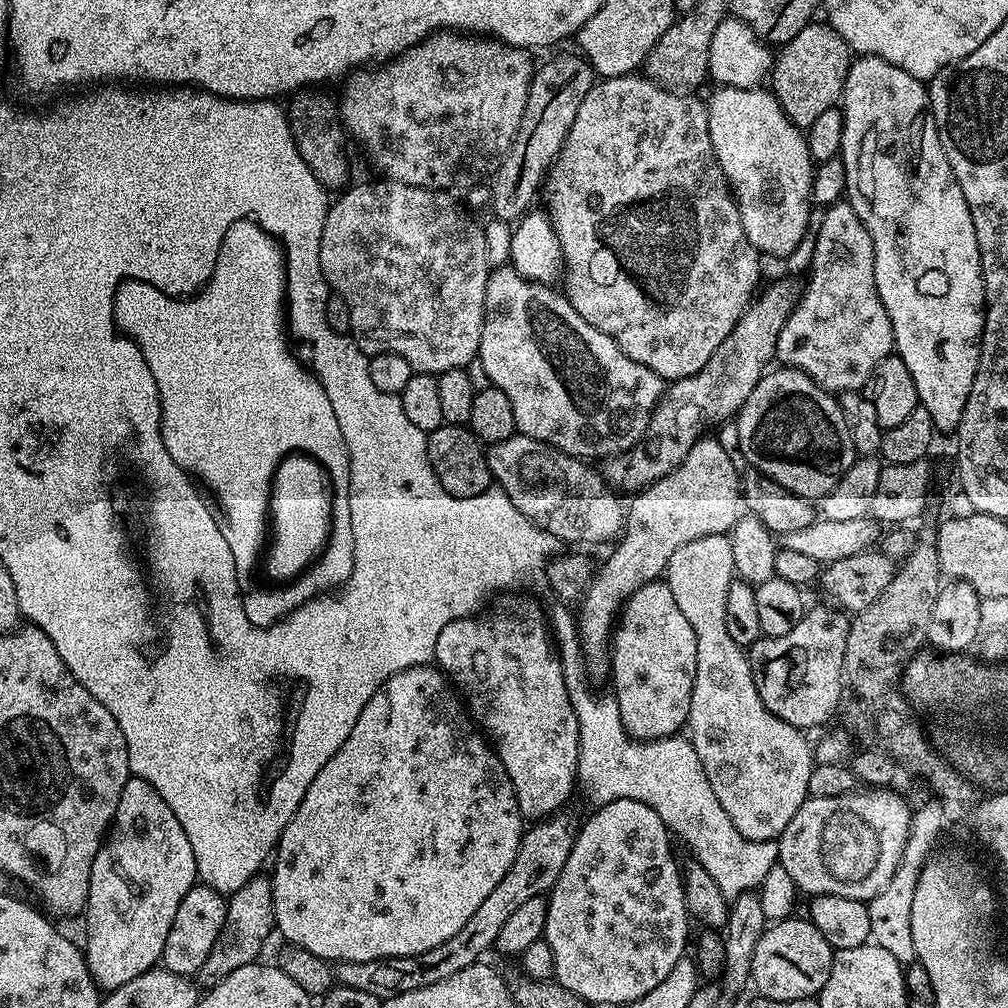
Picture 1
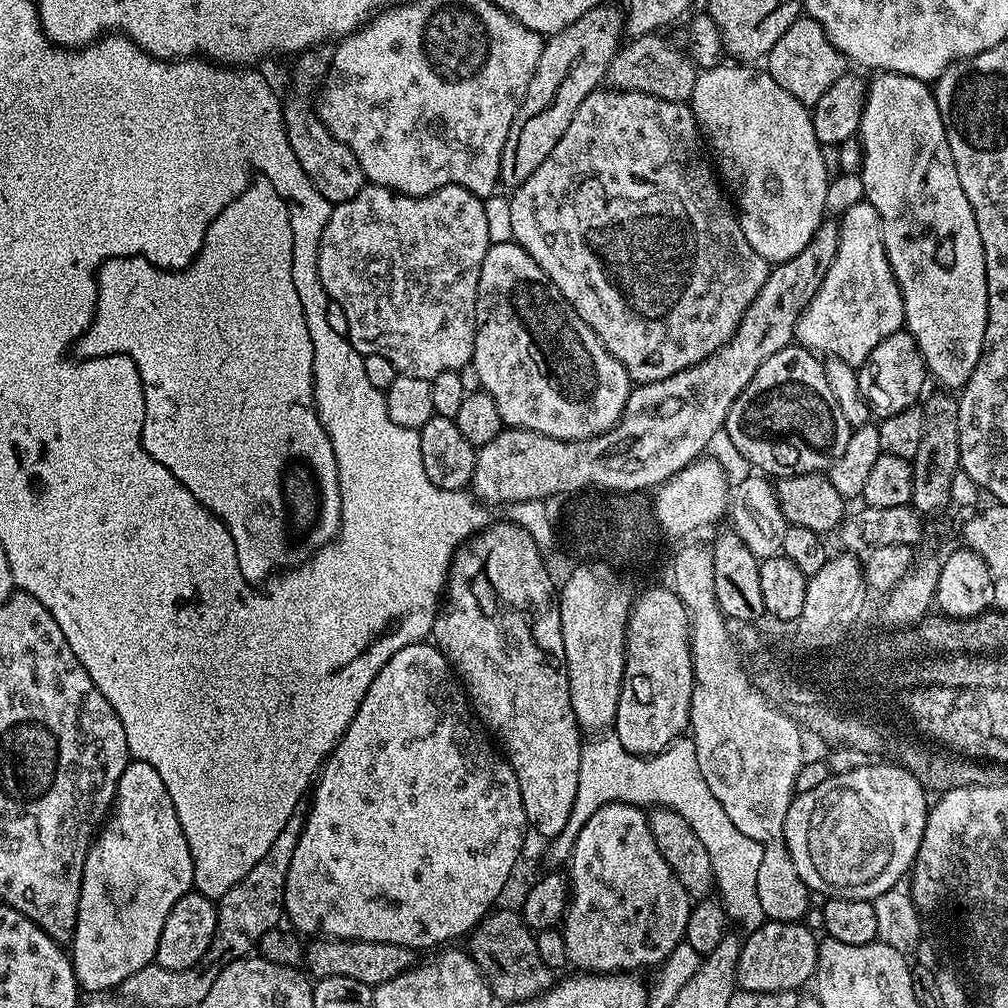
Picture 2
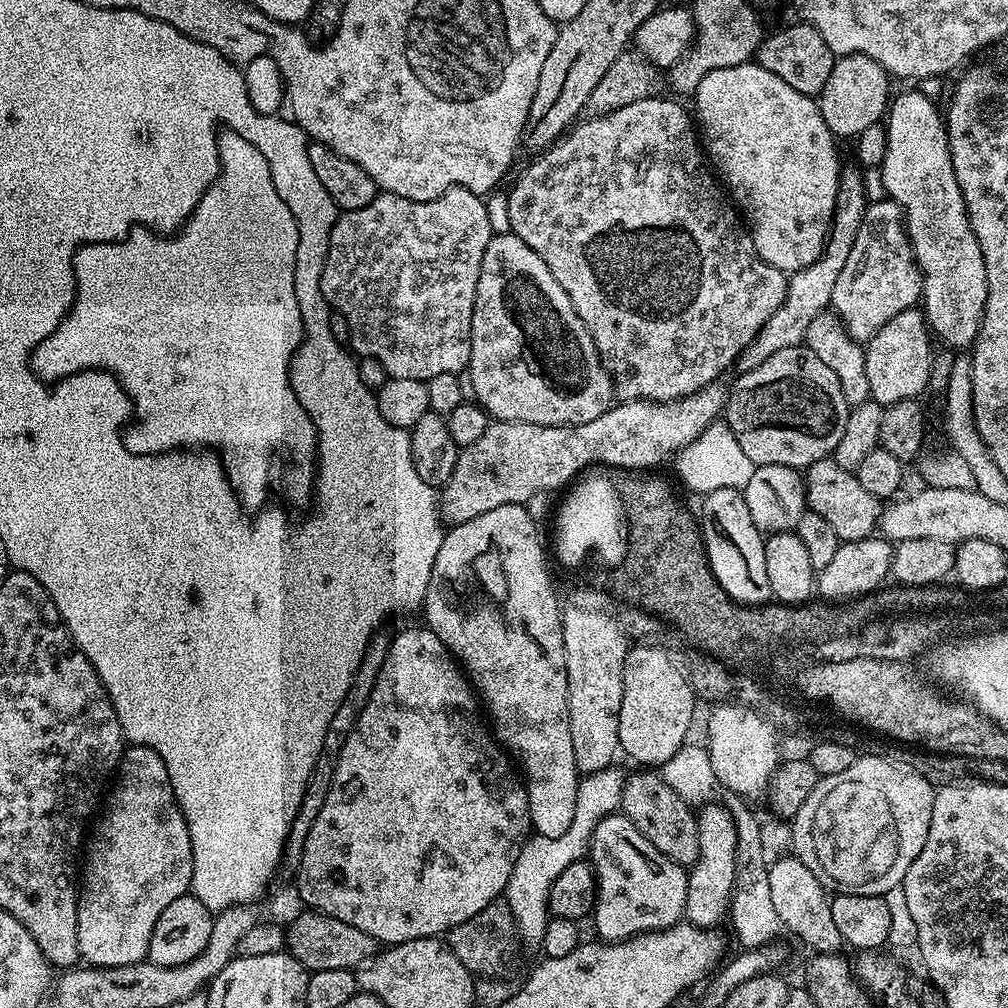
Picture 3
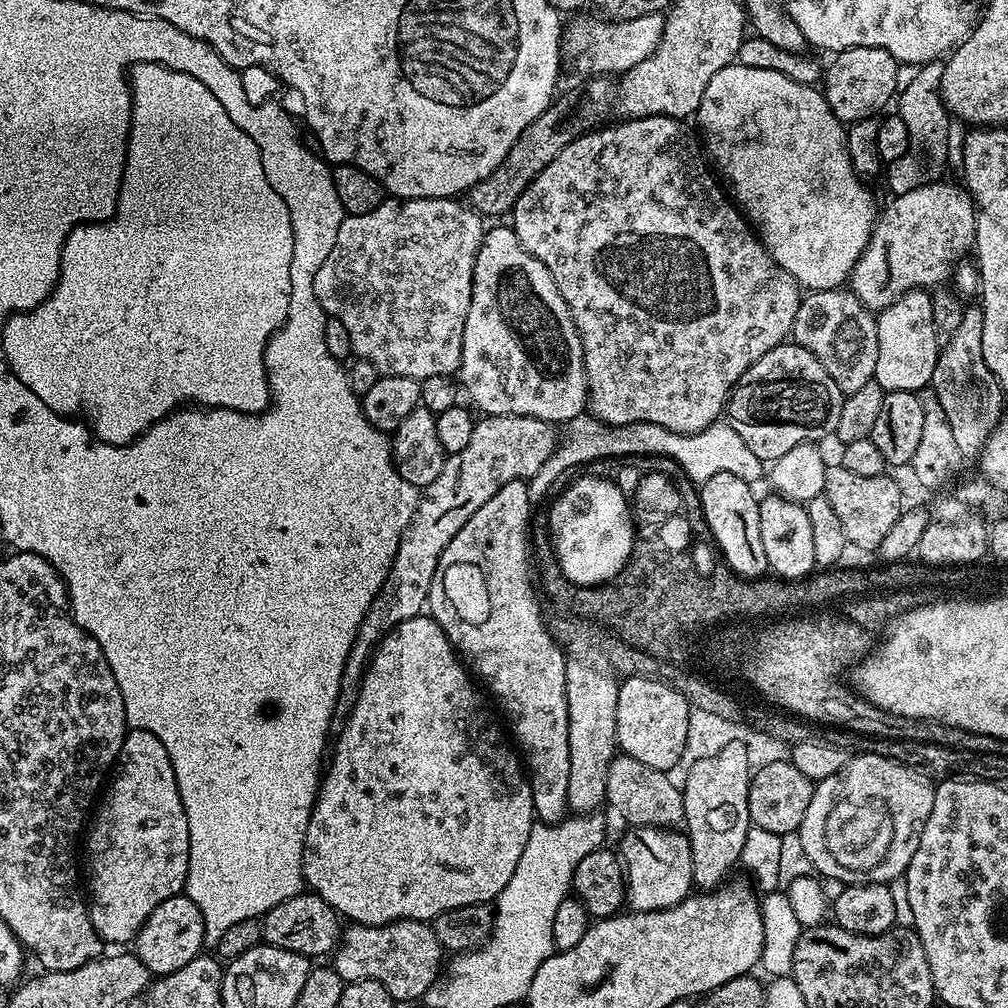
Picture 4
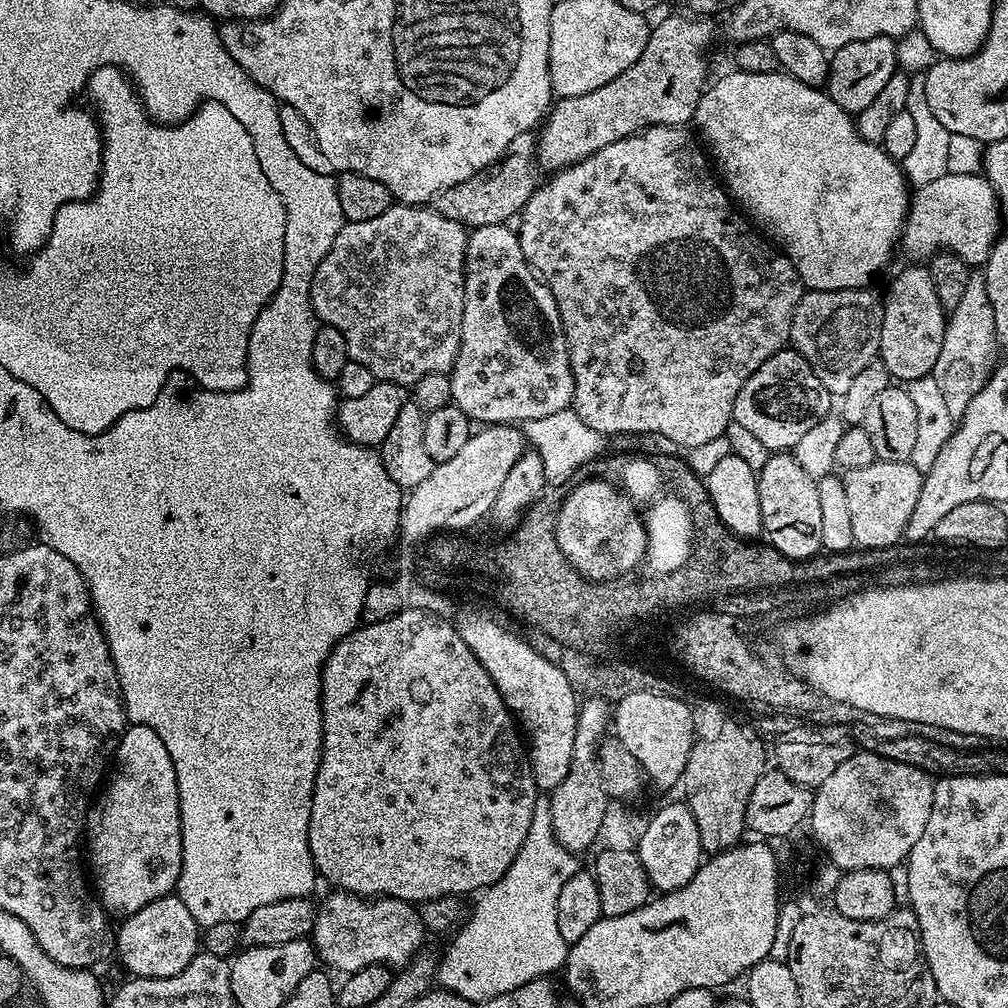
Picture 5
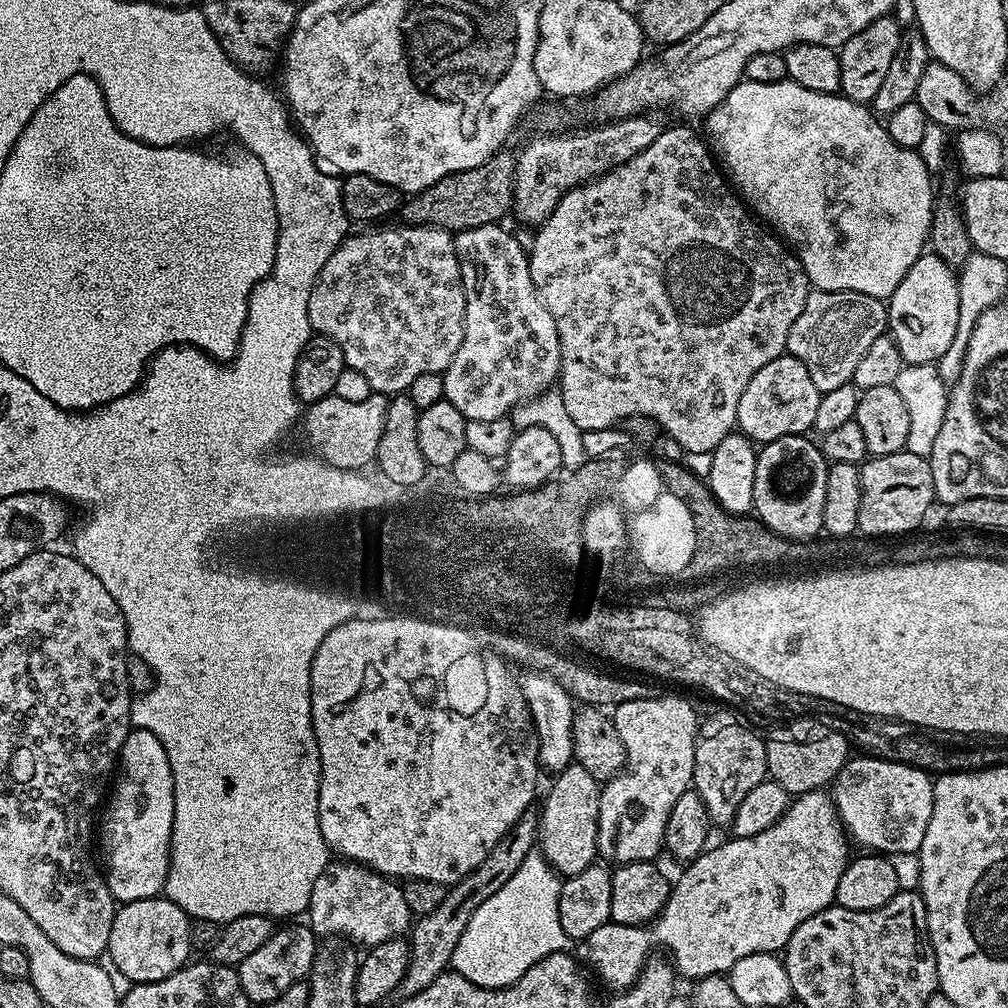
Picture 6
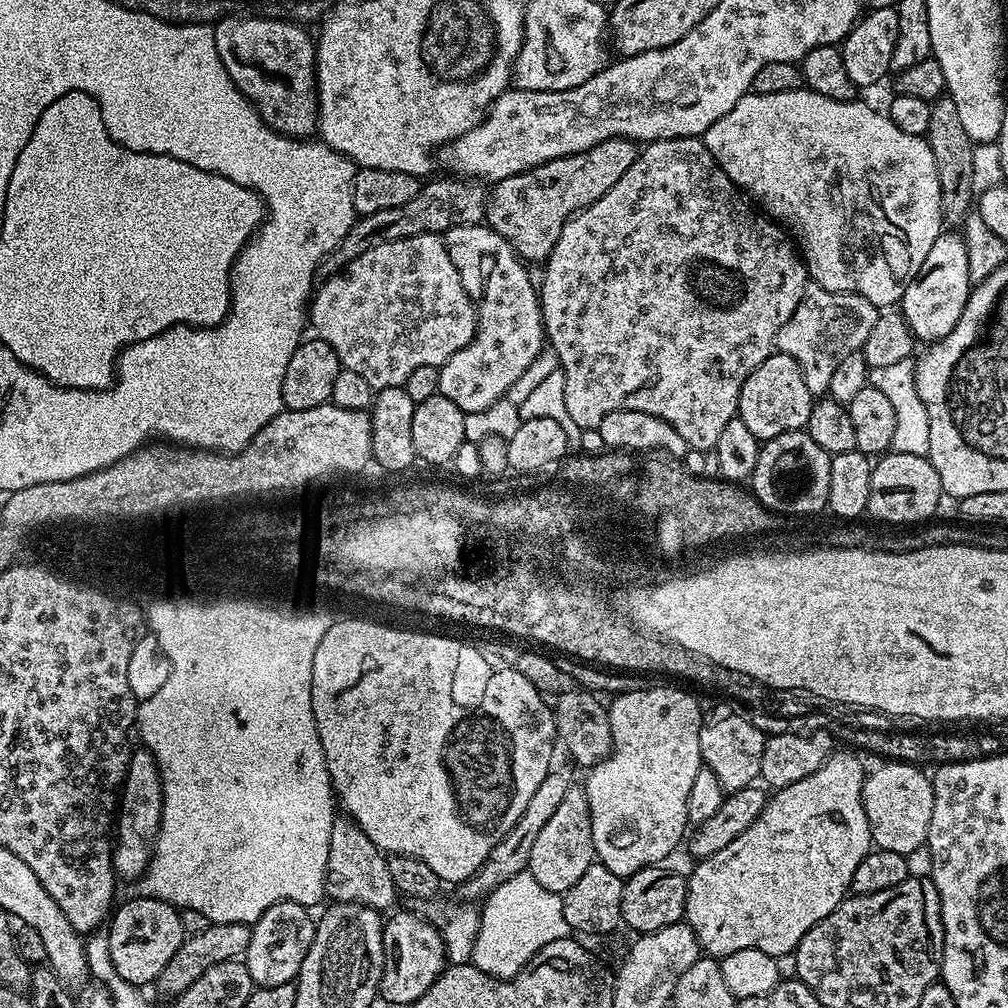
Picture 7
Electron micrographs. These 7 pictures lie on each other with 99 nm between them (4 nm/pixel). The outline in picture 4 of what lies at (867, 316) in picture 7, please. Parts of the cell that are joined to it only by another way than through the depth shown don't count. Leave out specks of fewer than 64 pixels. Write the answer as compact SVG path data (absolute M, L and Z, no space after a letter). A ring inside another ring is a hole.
M843 287L822 290L821 292L808 292L801 299L798 314L792 323L791 339L810 350L822 366L826 366L826 374L838 382L840 391L847 394L854 390L862 390L862 386L873 383L878 362L878 326L873 309L868 308L857 298L851 290Z

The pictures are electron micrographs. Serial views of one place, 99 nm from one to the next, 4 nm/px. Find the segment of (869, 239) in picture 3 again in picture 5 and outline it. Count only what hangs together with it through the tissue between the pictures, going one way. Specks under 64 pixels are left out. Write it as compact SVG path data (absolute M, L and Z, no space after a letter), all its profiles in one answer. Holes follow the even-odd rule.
M948 172L911 193L899 247L916 262L927 261L937 252L947 250L970 266L983 266L1001 234L1000 218L1000 199L987 176Z

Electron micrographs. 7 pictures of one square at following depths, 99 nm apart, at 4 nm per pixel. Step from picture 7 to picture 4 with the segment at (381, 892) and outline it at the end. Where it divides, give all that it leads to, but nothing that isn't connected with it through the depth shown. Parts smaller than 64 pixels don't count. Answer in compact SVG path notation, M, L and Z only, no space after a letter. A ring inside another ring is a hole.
M396 920L393 924L352 924L345 927L330 964L346 982L382 982L393 1001L419 1001L430 990L430 986L440 979L445 956L446 952L435 937L431 923L422 920Z

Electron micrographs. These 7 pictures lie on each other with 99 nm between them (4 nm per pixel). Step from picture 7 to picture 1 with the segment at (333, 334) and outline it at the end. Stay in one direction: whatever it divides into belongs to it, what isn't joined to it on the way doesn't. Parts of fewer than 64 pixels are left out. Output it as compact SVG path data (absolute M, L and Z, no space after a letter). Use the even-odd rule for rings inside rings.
M376 178L373 184L353 183L347 190L341 191L340 196L331 201L326 226L322 230L322 246L320 247L320 265L324 280L335 295L342 297L350 314L350 335L369 357L377 356L380 352L402 354L410 362L416 372L439 374L455 368L468 368L479 357L482 326L484 325L484 299L486 298L486 282L490 265L487 258L486 234L483 227L468 217L469 209L463 203L455 200L453 193L448 190L435 188L419 188L403 184L397 180Z

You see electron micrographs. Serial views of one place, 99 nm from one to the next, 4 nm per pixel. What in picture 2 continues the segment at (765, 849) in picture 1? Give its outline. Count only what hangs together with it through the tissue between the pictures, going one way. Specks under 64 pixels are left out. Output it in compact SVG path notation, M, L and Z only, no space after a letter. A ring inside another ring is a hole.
M600 734L589 740L592 741L589 744L587 741L580 749L578 794L574 794L574 806L570 806L570 818L566 818L566 830L562 830L562 834L551 837L549 844L552 845L548 848L549 858L561 860L561 862L567 861L571 857L572 847L578 838L578 830L582 830L582 826L586 826L586 822L590 822L591 816L598 814L598 810L602 810L602 806L606 806L610 802L637 802L642 806L668 808L670 811L680 814L690 824L691 830L694 830L702 845L706 846L706 851L710 856L710 866L713 868L714 888L729 921L735 927L737 924L738 927L744 928L743 930L761 928L766 923L766 919L762 910L762 902L758 902L758 865L762 862L764 845L740 833L727 817L718 799L711 794L710 787L706 784L706 779L698 768L694 740L691 738L675 740L663 752L647 758L627 752L622 746L622 742L618 742L615 734Z

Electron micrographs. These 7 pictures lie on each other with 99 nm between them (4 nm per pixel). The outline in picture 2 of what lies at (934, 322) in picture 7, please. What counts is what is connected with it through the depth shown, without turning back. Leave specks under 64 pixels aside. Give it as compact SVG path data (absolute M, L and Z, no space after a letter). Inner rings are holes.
M906 330L890 334L890 338L882 338L882 342L878 342L874 350L870 350L870 358L859 365L856 377L862 398L866 398L868 403L868 411L876 418L902 414L902 410L913 407L926 392L924 359L914 338Z

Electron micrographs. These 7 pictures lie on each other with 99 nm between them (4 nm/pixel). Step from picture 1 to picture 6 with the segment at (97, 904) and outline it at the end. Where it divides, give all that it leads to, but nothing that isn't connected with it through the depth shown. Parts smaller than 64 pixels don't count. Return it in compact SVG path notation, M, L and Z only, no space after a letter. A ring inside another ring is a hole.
M133 727L125 735L118 757L118 771L103 812L104 821L101 824L99 821L98 828L104 833L101 836L99 833L98 848L104 851L103 867L112 897L120 904L129 904L161 895L172 861L174 778L170 758L166 758L162 742L158 742L150 730Z

